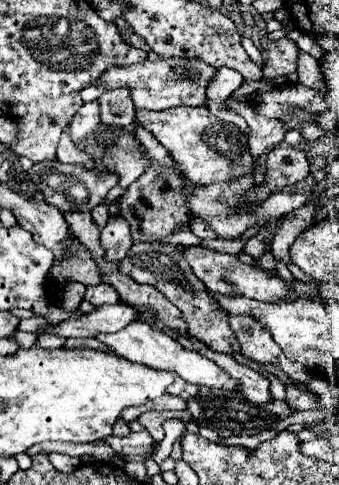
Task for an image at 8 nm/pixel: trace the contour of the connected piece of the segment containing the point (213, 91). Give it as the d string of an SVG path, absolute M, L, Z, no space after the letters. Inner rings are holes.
M220 67L214 77L208 81L208 109L213 115L218 115L220 120L233 122L246 137L249 136L249 128L246 121L234 111L230 111L226 107L226 99L230 97L230 93L234 89L240 87L242 83L242 75L238 71L232 71L230 67ZM212 103L212 105L210 105Z

